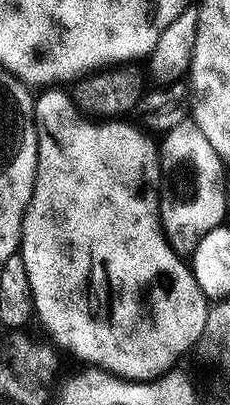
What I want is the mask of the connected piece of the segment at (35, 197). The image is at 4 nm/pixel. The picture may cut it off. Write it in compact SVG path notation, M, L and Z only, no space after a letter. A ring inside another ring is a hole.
M44 90L41 96L37 95L34 100L34 116L38 121L38 139L36 145L38 146L38 156L40 157L40 166L36 170L36 185L32 191L32 197L28 204L28 209L24 215L24 225L20 231L20 247L18 249L18 255L24 260L24 265L26 266L26 274L30 274L30 290L32 291L32 306L34 309L35 319L41 320L44 323L44 328L53 336L51 339L54 341L55 347L57 349L69 352L72 356L77 356L80 360L85 360L85 365L101 369L105 372L109 372L111 376L119 376L121 380L134 380L137 382L147 382L149 380L155 380L157 376L164 375L165 372L173 371L176 359L187 350L191 344L199 345L202 340L202 329L206 326L206 318L208 317L208 310L210 307L210 301L206 297L201 296L200 287L198 282L192 279L191 271L186 270L177 260L175 255L170 254L170 249L168 246L168 241L162 238L162 229L160 227L160 192L158 191L157 185L161 183L162 173L160 170L160 158L155 152L157 149L157 141L152 139L144 144L142 136L146 134L143 127L138 126L136 130L132 128L119 128L121 121L119 119L107 121L106 126L98 126L95 119L89 118L83 115L79 108L75 107L72 102L72 97L67 91L64 90Z

